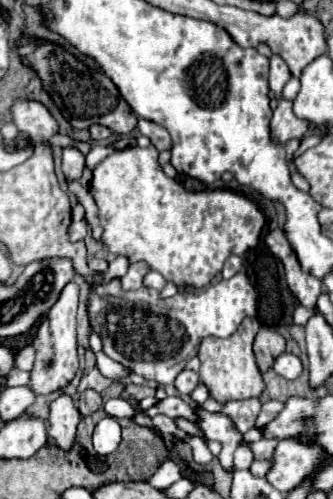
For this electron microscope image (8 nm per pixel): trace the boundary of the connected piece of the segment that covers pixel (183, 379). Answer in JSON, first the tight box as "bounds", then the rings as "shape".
{"bounds":[174,370,200,394],"shape":[[[182,370],[182,372],[176,376],[174,386],[176,386],[176,390],[178,390],[180,394],[190,394],[190,392],[196,388],[198,382],[200,382],[200,380],[198,380],[198,372],[194,372],[194,370]]]}

